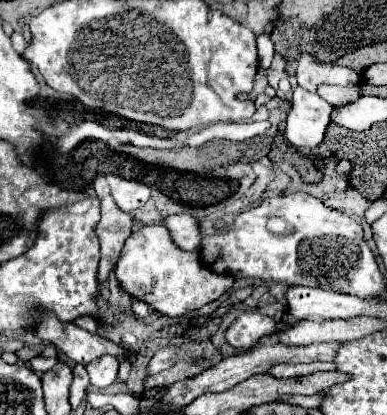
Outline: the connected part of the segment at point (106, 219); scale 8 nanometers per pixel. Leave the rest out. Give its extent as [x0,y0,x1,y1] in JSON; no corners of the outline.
[97,196,133,286]

